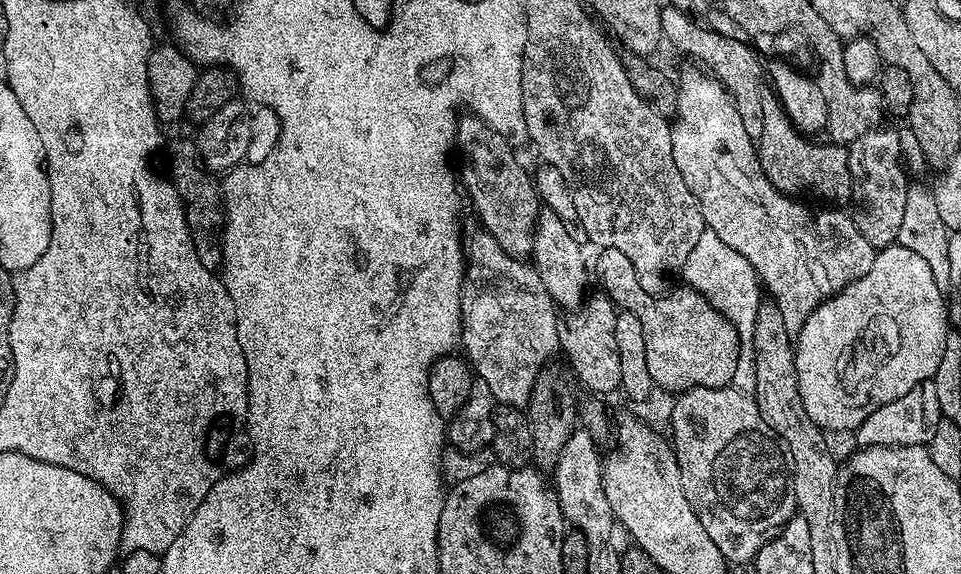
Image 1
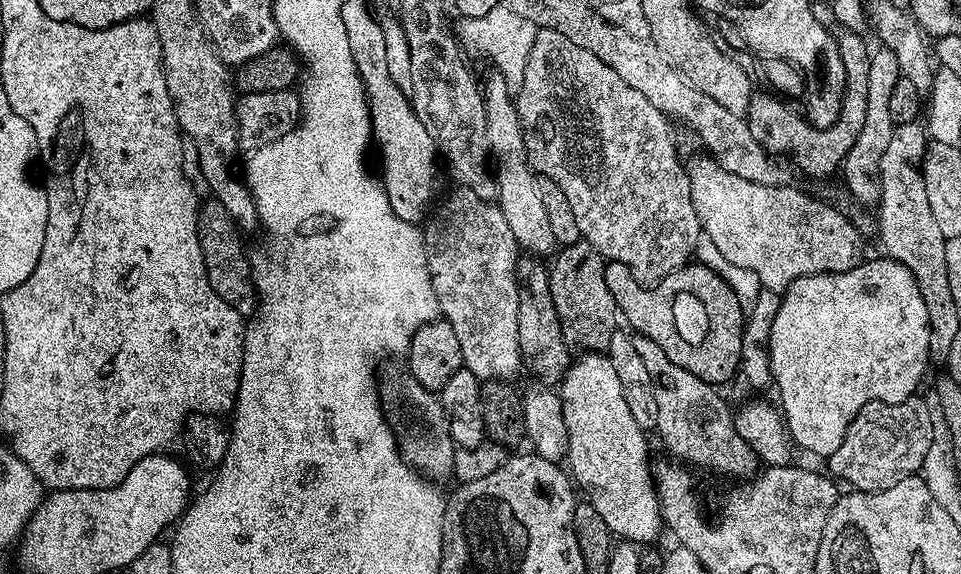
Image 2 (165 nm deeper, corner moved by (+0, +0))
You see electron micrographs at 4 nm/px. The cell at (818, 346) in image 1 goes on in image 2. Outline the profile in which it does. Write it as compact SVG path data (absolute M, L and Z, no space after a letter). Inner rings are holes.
M883 258L884 260L865 259L861 264L852 268L852 276L854 280L862 280L862 292L866 292L866 316L856 312L854 314L854 342L852 344L842 344L842 346L828 346L828 272L826 274L814 274L806 278L798 278L791 286L784 289L780 297L780 305L778 306L778 314L774 314L774 326L770 326L770 338L768 339L768 353L770 354L770 370L772 371L772 383L775 391L780 391L779 411L783 415L784 426L791 442L797 449L805 448L808 452L813 452L816 456L827 458L834 454L834 450L838 450L838 446L842 446L842 438L846 438L846 430L850 426L850 422L858 414L858 410L862 410L862 406L867 404L897 404L903 400L913 399L917 395L916 387L920 384L920 379L924 376L924 371L930 368L928 359L928 351L930 350L930 326L928 325L928 315L926 314L926 304L922 302L922 294L916 285L914 274L910 274L910 270L906 270L906 266L902 266L902 262L891 258Z

